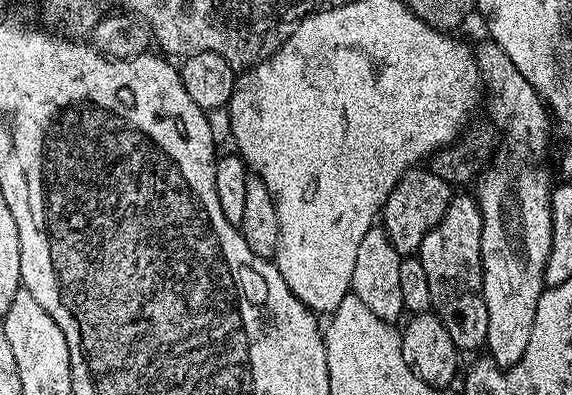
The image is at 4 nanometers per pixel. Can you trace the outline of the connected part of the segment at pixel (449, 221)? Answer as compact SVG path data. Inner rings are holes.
M454 194L447 211L433 229L423 237L419 258L427 272L431 289L431 311L457 347L458 352L485 347L487 337L487 305L481 292L481 210L472 194Z

